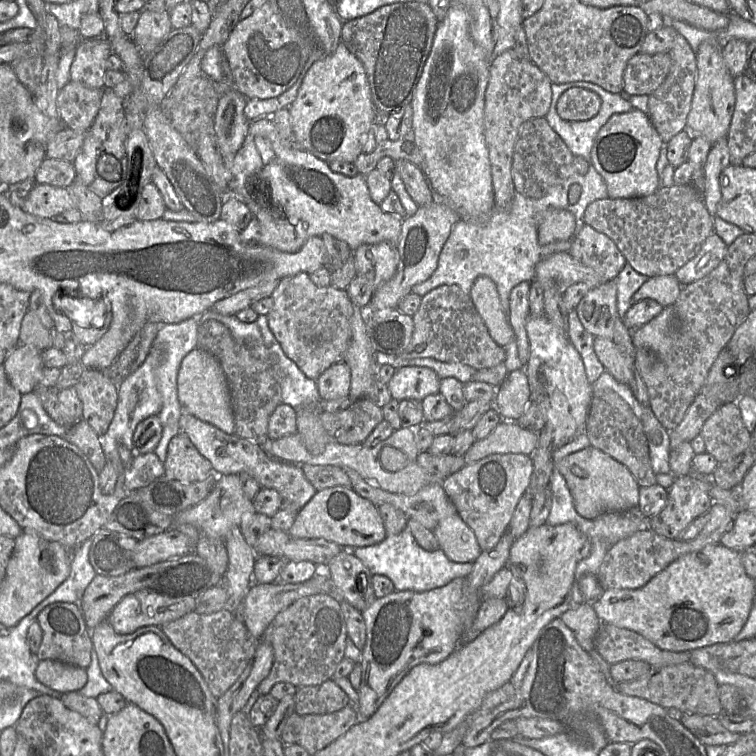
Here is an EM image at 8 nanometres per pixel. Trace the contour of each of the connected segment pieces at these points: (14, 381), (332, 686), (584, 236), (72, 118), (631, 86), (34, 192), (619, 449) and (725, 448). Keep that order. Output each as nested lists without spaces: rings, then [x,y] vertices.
[[[18,345],[8,352],[2,365],[12,386],[26,394],[33,391],[42,377],[42,351],[32,345]]]
[[[332,679],[318,685],[296,688],[294,712],[300,716],[332,713],[353,704],[345,691]]]
[[[587,224],[575,237],[568,252],[581,264],[592,268],[603,284],[614,280],[627,264],[614,241]]]
[[[76,81],[66,83],[56,99],[58,116],[63,125],[86,132],[99,111],[103,91]]]
[[[668,52],[654,55],[637,53],[627,62],[623,91],[629,95],[650,95],[667,77],[671,67]]]
[[[35,184],[22,202],[23,209],[30,215],[54,218],[75,207],[74,198],[68,188]]]
[[[594,391],[584,430],[590,445],[627,467],[640,487],[649,487],[657,483],[642,422],[616,392]]]
[[[736,403],[720,406],[705,421],[700,434],[704,439],[706,452],[718,463],[740,455],[749,445],[751,438]]]

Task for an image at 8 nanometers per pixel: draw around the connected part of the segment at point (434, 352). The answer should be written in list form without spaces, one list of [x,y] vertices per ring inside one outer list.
[[[441,285],[422,296],[412,318],[414,331],[411,341],[398,355],[403,359],[434,358],[466,364],[475,370],[497,366],[506,359],[504,348],[492,339],[470,295],[457,285]]]

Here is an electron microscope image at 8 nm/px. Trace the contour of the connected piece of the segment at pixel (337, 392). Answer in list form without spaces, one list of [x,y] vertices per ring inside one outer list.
[[[345,362],[334,363],[316,379],[316,383],[322,400],[348,396],[351,386],[350,367]]]

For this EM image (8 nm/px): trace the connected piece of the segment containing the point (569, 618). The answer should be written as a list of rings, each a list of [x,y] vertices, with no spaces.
[[[591,603],[571,606],[570,609],[560,616],[560,618],[572,630],[576,640],[584,650],[589,652],[594,649],[594,639],[601,621]]]

